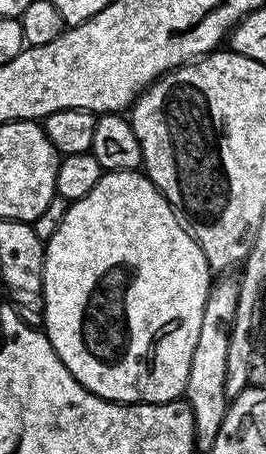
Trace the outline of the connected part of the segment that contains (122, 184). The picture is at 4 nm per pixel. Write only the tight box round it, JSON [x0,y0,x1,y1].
[42,171,214,405]

